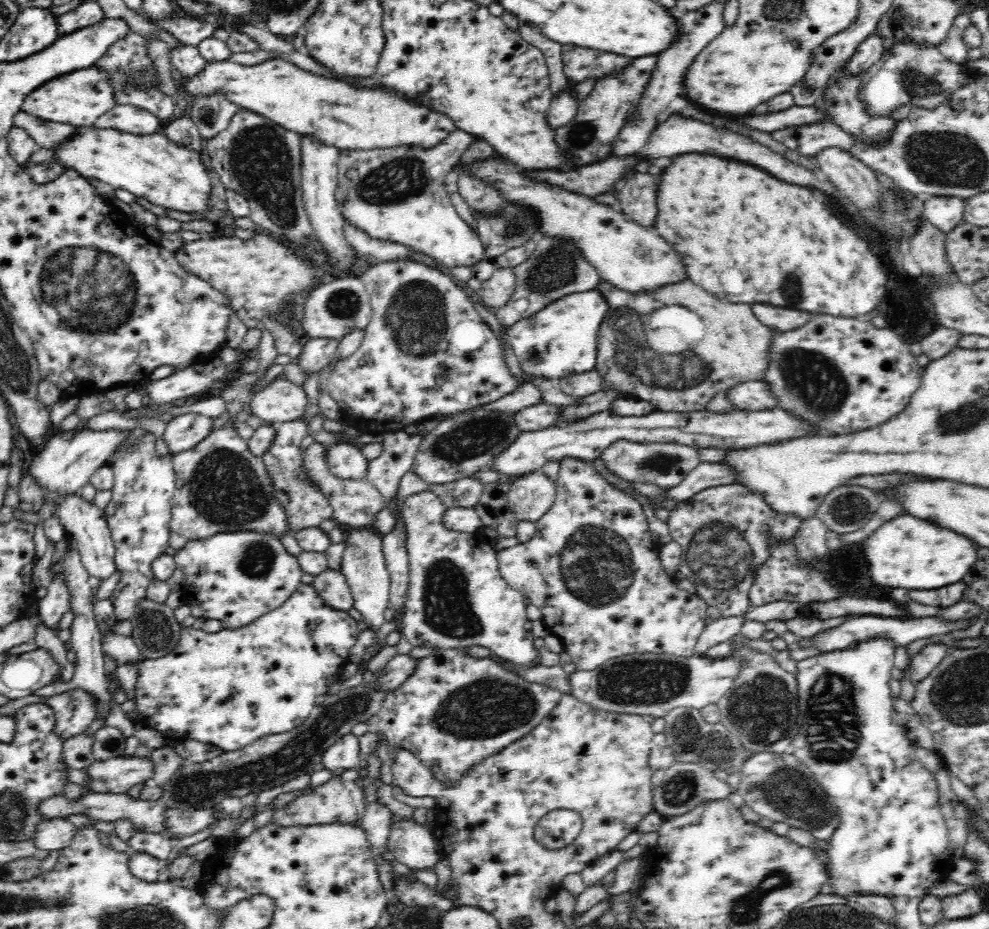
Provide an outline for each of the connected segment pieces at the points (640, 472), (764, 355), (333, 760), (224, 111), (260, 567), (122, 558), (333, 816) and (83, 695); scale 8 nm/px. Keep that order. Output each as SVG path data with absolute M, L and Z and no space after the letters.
M624 439L612 442L608 448L600 452L600 458L613 474L624 480L631 483L638 482L638 484L652 482L665 488L678 486L686 475L701 463L700 454L691 446L675 442L640 444Z
M688 278L640 294L616 289L602 280L596 289L608 301L608 316L604 316L597 338L595 370L603 378L601 390L617 390L630 399L649 401L658 411L683 413L704 411L715 394L736 384L764 381L772 332L756 320L750 304L718 300Z
M353 733L340 736L329 750L323 755L322 763L325 769L336 771L337 769L358 769L360 766L360 746L358 737Z
M222 91L213 92L211 95L196 95L190 98L191 109L189 117L198 127L203 138L216 137L225 128L230 120L241 108L230 102Z
M218 532L214 536L204 538L204 540L187 540L186 546L176 550L174 555L174 561L176 561L176 568L182 570L186 577L186 584L190 586L192 584L192 592L188 592L185 597L184 603L186 603L191 611L191 616L195 618L213 618L218 620L224 626L224 629L236 629L252 624L254 620L272 612L272 609L278 608L281 604L284 604L285 600L288 600L289 596L292 596L292 592L296 592L300 586L302 575L305 573L298 562L298 559L294 555L290 555L282 545L280 539L267 534L267 532Z
M146 433L137 443L128 449L122 449L115 454L113 462L112 498L105 508L105 517L110 527L111 537L115 544L115 565L120 572L120 580L115 590L109 596L113 604L113 613L119 621L131 620L137 614L136 602L147 598L148 584L154 580L152 562L158 556L164 555L164 550L170 544L171 534L171 504L175 495L176 475L172 467L172 452L160 456L156 451L156 437Z
M338 776L305 795L306 800L302 800L302 806L296 812L286 806L286 810L277 810L273 814L271 822L284 828L334 822L356 825L356 803Z
M75 689L47 698L44 704L54 711L54 731L66 740L86 731L96 720L96 702L92 694Z

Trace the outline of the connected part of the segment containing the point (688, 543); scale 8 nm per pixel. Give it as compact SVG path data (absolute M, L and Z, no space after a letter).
M740 483L716 485L705 488L683 500L668 514L668 527L672 540L683 548L682 565L679 571L695 585L695 592L712 608L720 611L722 617L745 616L753 608L749 604L748 591L752 588L756 569L769 557L771 546L780 541L792 540L800 526L801 518L796 515L782 515L772 510L764 497L750 491Z

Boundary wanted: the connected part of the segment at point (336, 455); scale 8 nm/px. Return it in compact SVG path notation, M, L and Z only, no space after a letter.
M337 443L328 446L325 457L332 475L344 479L366 480L368 459L353 444Z

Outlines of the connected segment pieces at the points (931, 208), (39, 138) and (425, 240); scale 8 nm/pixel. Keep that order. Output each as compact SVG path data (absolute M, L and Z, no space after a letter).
M954 196L924 197L924 219L948 233L964 222L965 200Z
M22 110L18 114L14 114L12 124L24 126L40 149L56 148L56 146L68 142L78 130L78 128L70 126L70 124L42 120L31 114L25 114Z
M457 128L438 147L432 149L400 146L370 151L342 150L337 167L336 198L343 218L378 240L399 242L418 253L423 252L433 265L445 271L456 266L472 268L477 262L487 260L479 234L458 216L444 183L445 177L460 164L465 151L476 140L477 137Z

